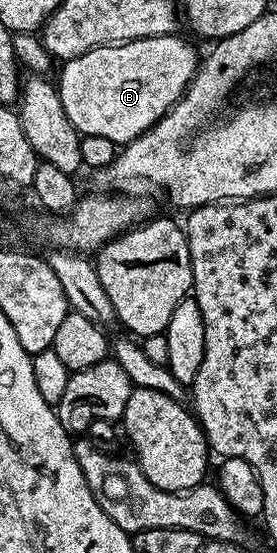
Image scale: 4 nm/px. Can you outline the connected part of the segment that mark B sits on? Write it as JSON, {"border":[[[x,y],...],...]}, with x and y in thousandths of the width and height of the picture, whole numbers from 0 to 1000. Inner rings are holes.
{"border":[[[657,63],[538,67],[347,85],[235,112],[202,156],[245,215],[296,248],[375,244],[437,266],[531,241],[671,170],[718,116],[722,96]]]}

